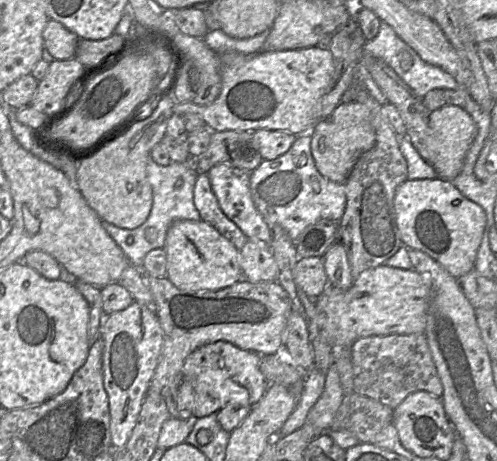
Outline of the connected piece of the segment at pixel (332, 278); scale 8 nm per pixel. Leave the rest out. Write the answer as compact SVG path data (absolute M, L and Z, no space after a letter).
M340 240L330 246L323 257L323 261L329 285L340 290L347 290L352 286L354 279L351 267L346 249Z

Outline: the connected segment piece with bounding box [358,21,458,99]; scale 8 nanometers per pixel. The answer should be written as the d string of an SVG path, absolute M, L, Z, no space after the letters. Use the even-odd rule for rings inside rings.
M381 21L377 35L371 40L367 40L362 48L362 57L358 64L363 67L363 56L371 55L378 58L390 66L396 74L405 82L411 92L418 98L422 99L429 91L433 89L450 89L454 90L458 87L458 84L453 76L445 72L441 68L431 65L420 58L420 56L411 48L406 42L404 42L394 31L394 29L387 23Z

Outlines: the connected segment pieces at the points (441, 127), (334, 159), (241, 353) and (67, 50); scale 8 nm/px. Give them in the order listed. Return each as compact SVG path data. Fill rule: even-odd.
M446 105L429 113L427 146L433 153L432 166L438 177L452 181L460 173L476 134L474 120L459 106Z
M340 102L328 118L316 122L311 139L312 155L320 174L330 181L345 183L359 157L375 145L368 107L358 102Z
M224 341L206 344L193 351L186 358L182 370L182 379L190 382L194 388L193 416L202 418L218 413L229 403L256 405L269 385L260 370L260 362L261 355Z
M49 19L44 31L44 48L56 60L67 60L76 56L79 37L60 22Z

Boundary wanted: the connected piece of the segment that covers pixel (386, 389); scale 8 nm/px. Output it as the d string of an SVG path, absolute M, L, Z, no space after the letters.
M424 333L365 337L355 341L350 350L353 392L356 394L376 400L393 410L414 392L426 391L440 398L443 395L443 385Z

